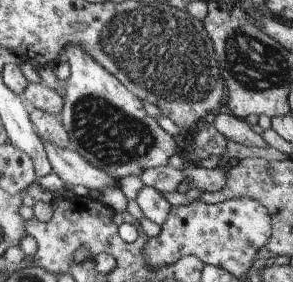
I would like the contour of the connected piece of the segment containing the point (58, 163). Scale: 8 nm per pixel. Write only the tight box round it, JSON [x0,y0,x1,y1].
[43,140,118,192]

